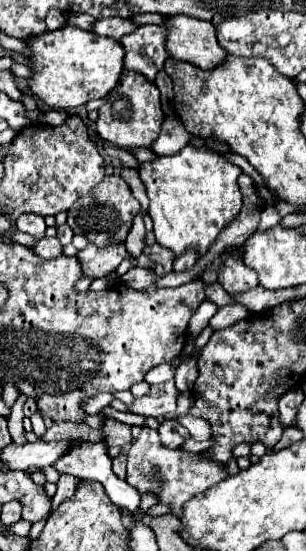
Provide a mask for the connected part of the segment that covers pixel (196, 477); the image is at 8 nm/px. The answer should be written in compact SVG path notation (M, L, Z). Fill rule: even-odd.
M141 427L137 439L133 439L127 451L127 483L135 487L139 493L155 493L161 503L171 505L173 515L181 515L181 507L191 497L203 493L211 485L223 481L227 477L225 467L217 467L209 459L201 459L197 453L187 453L183 449L171 451L159 443L159 433L149 427Z

